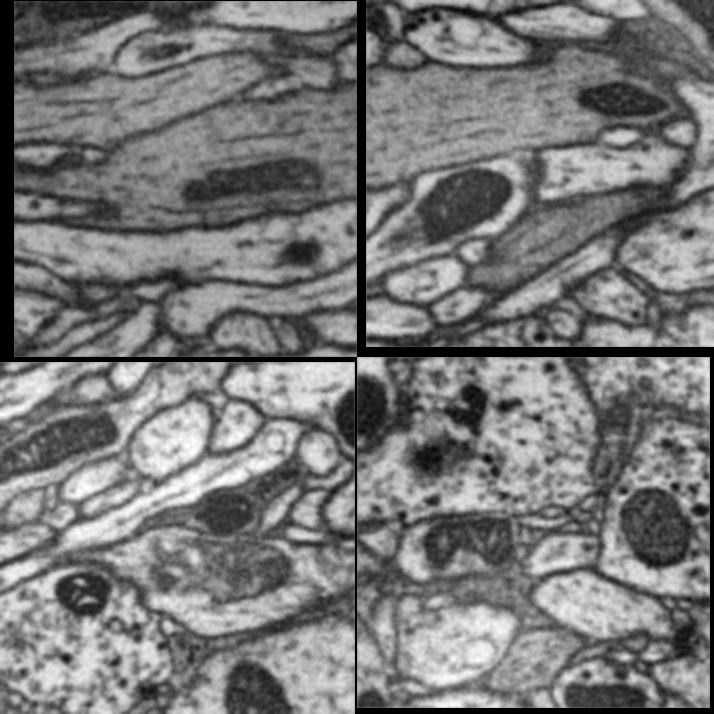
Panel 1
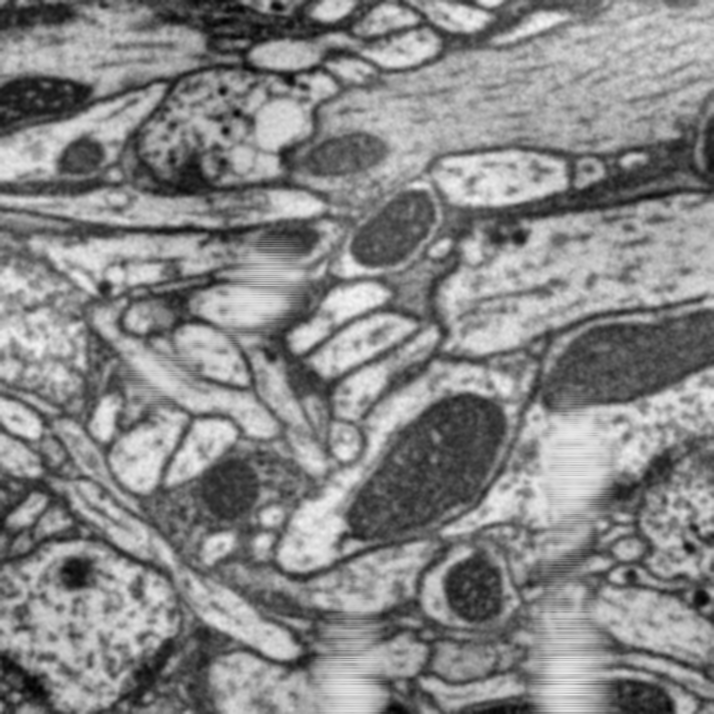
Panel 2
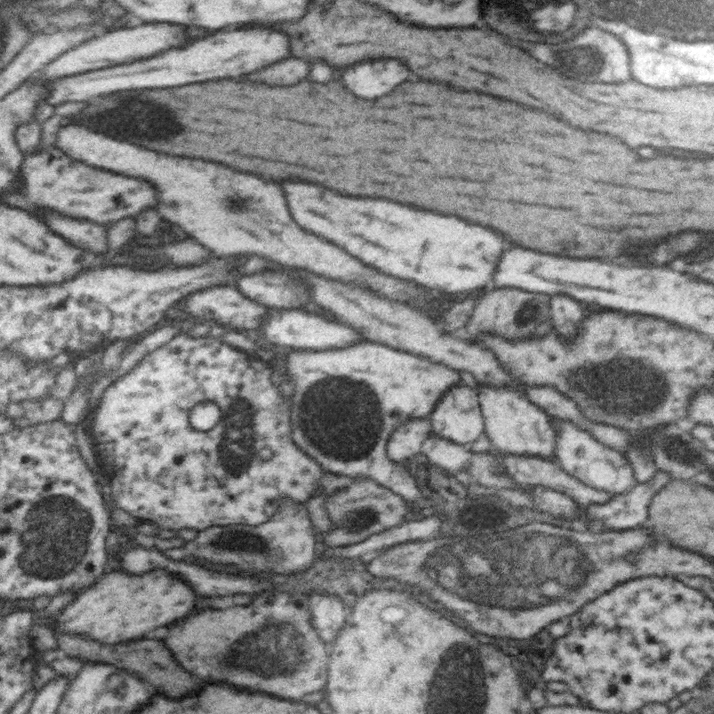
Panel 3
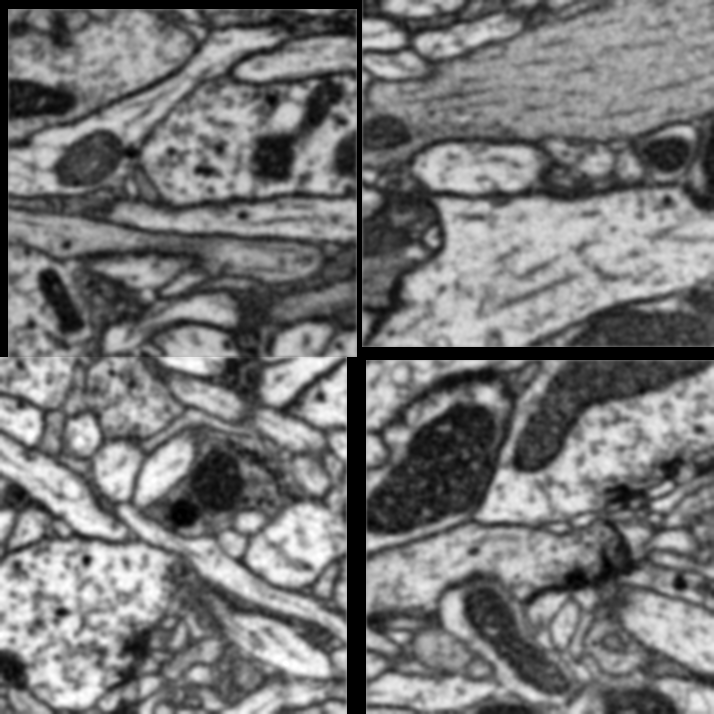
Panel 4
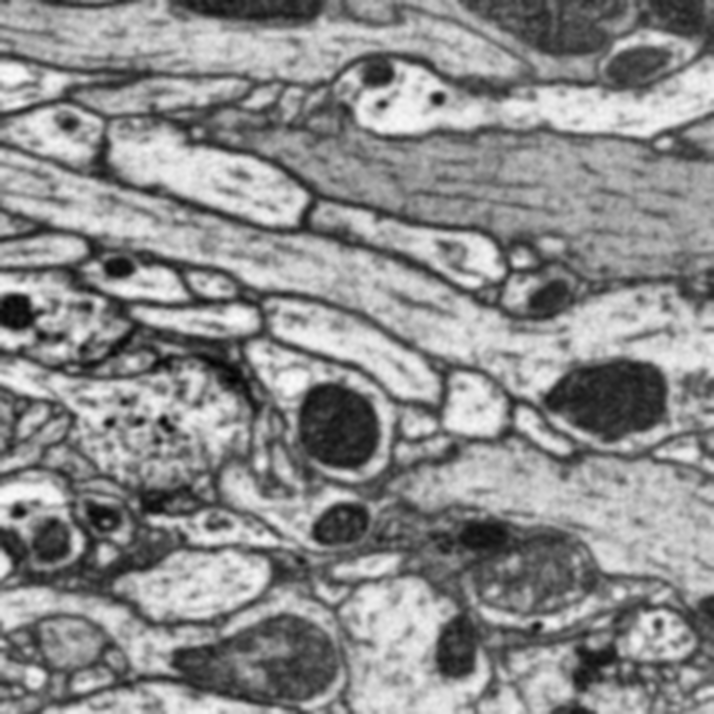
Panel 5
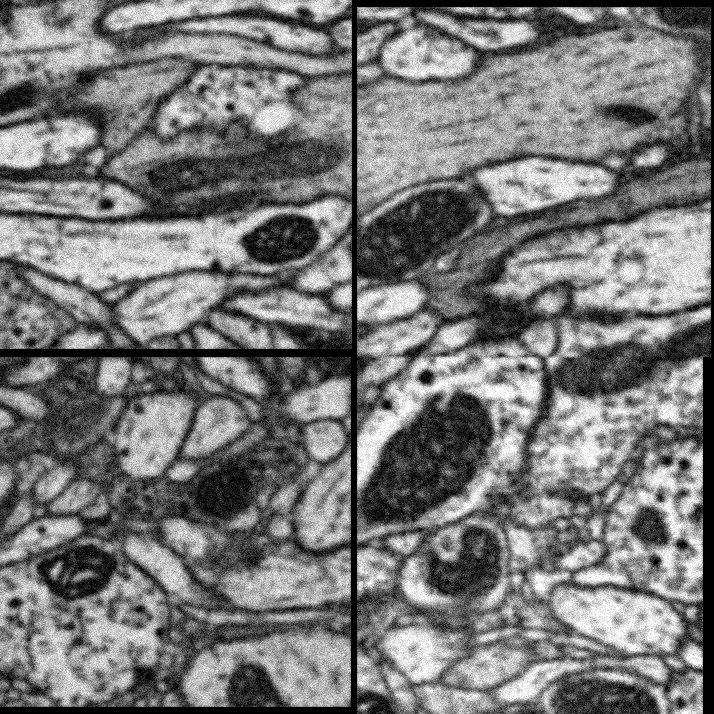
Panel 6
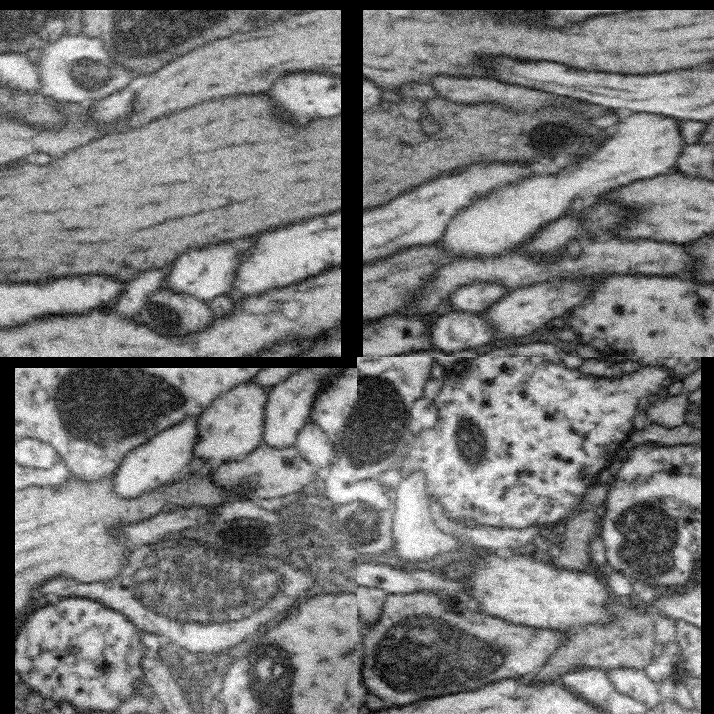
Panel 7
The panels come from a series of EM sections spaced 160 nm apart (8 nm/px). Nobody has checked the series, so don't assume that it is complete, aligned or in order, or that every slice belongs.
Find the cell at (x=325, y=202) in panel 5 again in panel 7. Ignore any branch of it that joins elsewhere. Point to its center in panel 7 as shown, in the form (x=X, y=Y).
(x=210, y=272)

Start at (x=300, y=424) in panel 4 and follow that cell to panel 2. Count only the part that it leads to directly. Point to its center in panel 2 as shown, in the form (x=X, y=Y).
(x=199, y=397)

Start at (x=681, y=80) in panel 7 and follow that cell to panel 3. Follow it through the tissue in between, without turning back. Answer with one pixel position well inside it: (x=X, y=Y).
(x=227, y=55)

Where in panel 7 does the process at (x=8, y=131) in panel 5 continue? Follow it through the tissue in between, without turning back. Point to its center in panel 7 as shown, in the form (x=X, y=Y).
(x=646, y=144)

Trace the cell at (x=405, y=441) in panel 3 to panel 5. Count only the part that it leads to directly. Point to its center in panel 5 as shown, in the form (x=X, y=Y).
(x=416, y=422)

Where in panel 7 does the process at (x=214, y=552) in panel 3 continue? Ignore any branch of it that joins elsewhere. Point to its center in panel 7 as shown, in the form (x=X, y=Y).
(x=415, y=538)

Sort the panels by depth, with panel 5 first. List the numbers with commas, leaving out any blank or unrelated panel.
5, 7, 3, 1, 6, 2, 4

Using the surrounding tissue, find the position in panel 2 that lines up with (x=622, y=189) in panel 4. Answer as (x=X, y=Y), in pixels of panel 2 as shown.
(x=617, y=200)

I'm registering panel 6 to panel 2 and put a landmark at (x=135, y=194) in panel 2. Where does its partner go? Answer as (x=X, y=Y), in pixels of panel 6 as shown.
(x=130, y=186)

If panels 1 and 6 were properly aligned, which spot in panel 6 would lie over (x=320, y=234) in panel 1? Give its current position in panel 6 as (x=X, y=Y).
(x=301, y=225)

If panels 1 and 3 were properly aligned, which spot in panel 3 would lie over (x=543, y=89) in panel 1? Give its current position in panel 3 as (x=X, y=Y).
(x=179, y=100)

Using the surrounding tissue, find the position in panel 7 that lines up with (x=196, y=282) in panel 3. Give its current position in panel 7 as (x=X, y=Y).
(x=522, y=291)

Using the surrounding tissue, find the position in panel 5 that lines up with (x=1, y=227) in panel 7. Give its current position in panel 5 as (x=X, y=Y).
(x=695, y=218)

